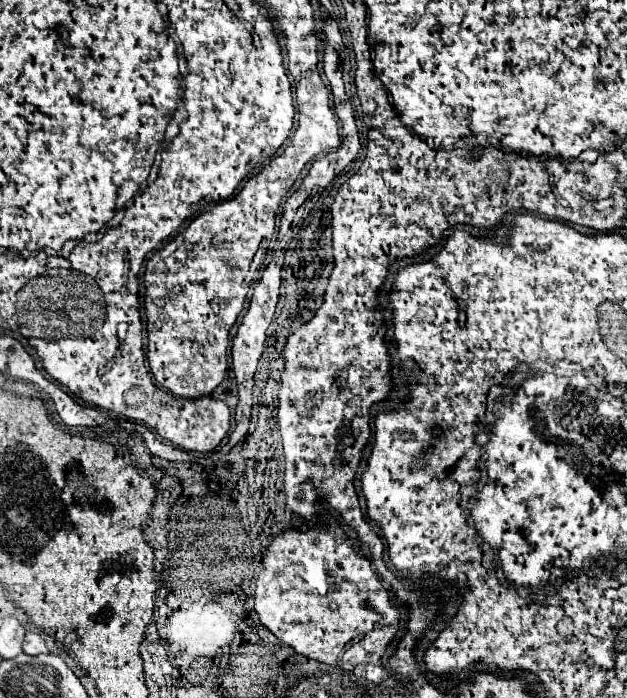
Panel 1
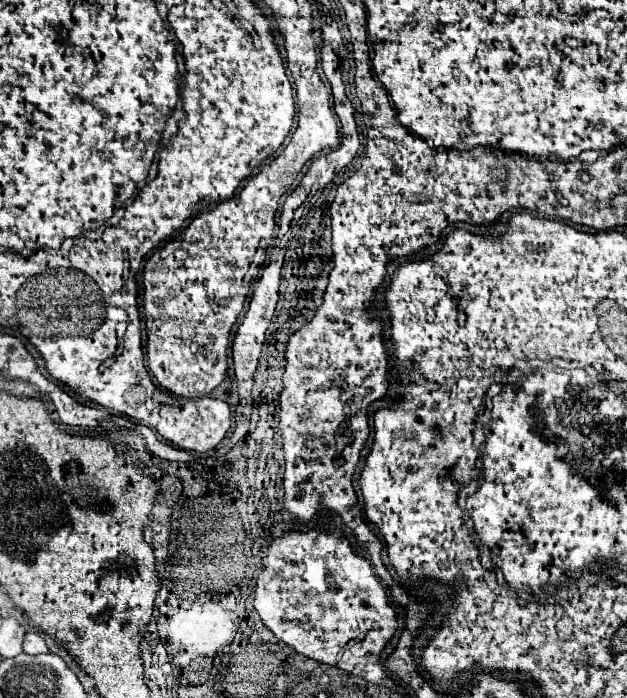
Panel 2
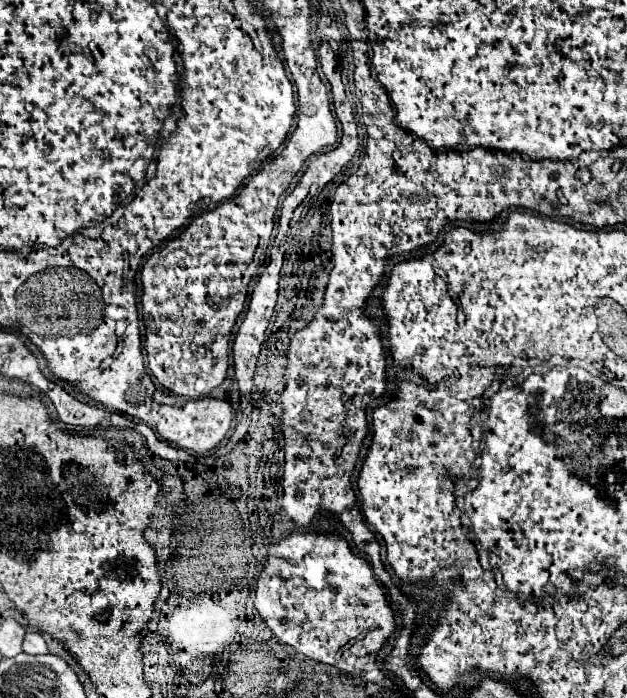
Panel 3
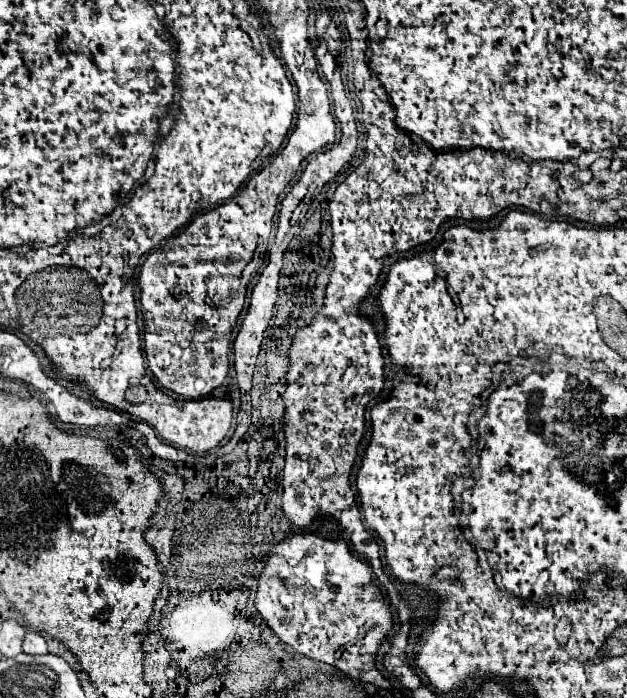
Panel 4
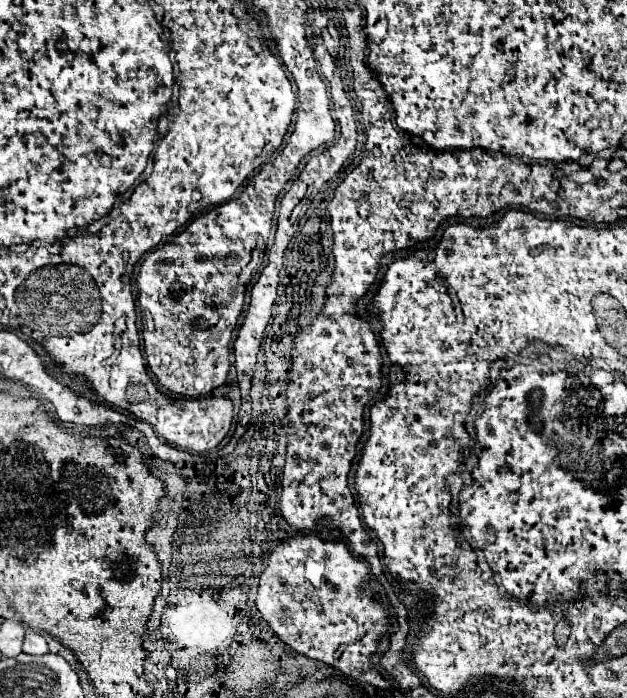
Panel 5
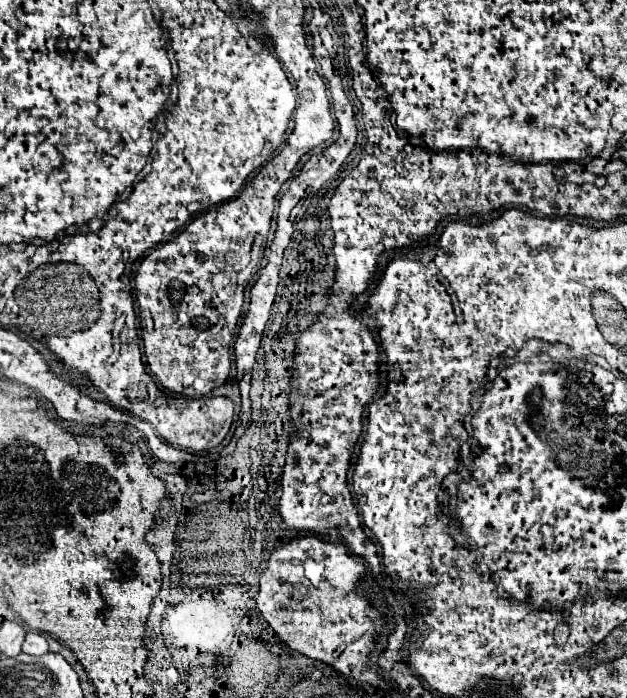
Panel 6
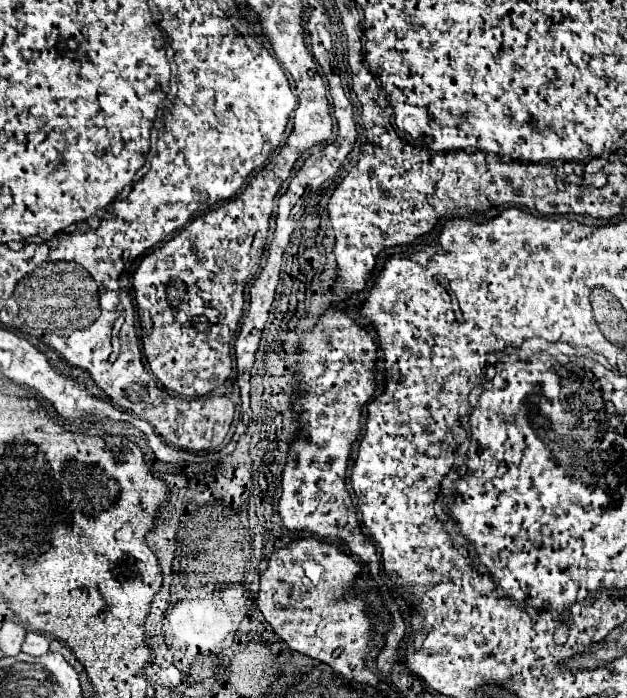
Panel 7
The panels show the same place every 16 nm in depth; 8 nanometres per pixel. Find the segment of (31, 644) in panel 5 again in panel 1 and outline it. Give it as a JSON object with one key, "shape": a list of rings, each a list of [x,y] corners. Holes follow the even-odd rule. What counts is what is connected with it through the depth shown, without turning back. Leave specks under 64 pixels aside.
{"shape":[[[26,632],[24,652],[26,652],[26,654],[34,654],[34,656],[36,656],[36,654],[44,654],[44,652],[48,652],[44,638],[42,638],[40,634],[36,634],[36,632]]]}

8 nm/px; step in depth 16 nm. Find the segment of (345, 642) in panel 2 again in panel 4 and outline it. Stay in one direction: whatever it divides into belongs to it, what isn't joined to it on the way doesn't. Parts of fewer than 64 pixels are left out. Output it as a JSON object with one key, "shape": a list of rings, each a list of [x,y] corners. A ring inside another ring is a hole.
{"shape":[[[294,534],[276,544],[258,580],[256,608],[274,634],[296,652],[326,662],[362,682],[378,682],[378,678],[382,678],[374,668],[374,654],[382,638],[390,634],[392,614],[382,602],[380,590],[374,586],[368,562],[350,554],[348,544],[342,538],[328,540],[318,534]]]}

